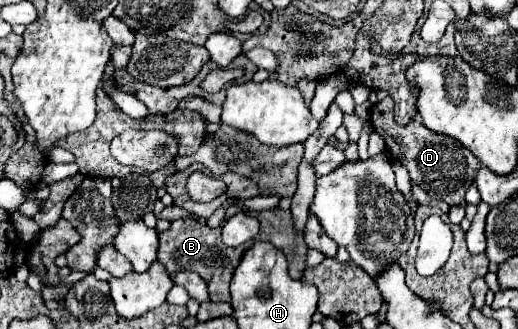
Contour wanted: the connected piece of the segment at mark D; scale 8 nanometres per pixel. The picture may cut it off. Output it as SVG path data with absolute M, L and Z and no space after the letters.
M391 96L375 104L375 108L371 108L371 124L383 136L387 156L399 160L409 170L413 184L419 184L431 198L443 200L449 206L465 204L465 192L473 184L475 174L481 168L481 162L471 154L471 150L459 146L459 142L449 136L427 130L419 120L413 120L407 128L397 128L394 120L394 101Z

